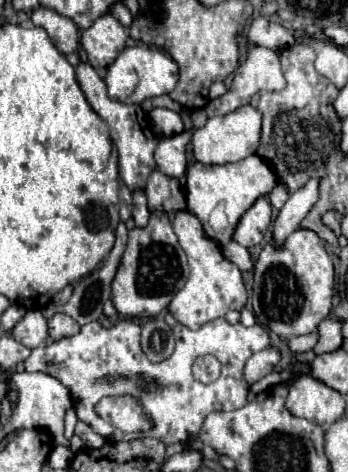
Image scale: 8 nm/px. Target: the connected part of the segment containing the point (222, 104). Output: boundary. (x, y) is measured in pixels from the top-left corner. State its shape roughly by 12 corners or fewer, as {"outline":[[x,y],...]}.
{"outline":[[252,46],[207,116],[248,106],[262,86],[284,90],[278,54]]}

